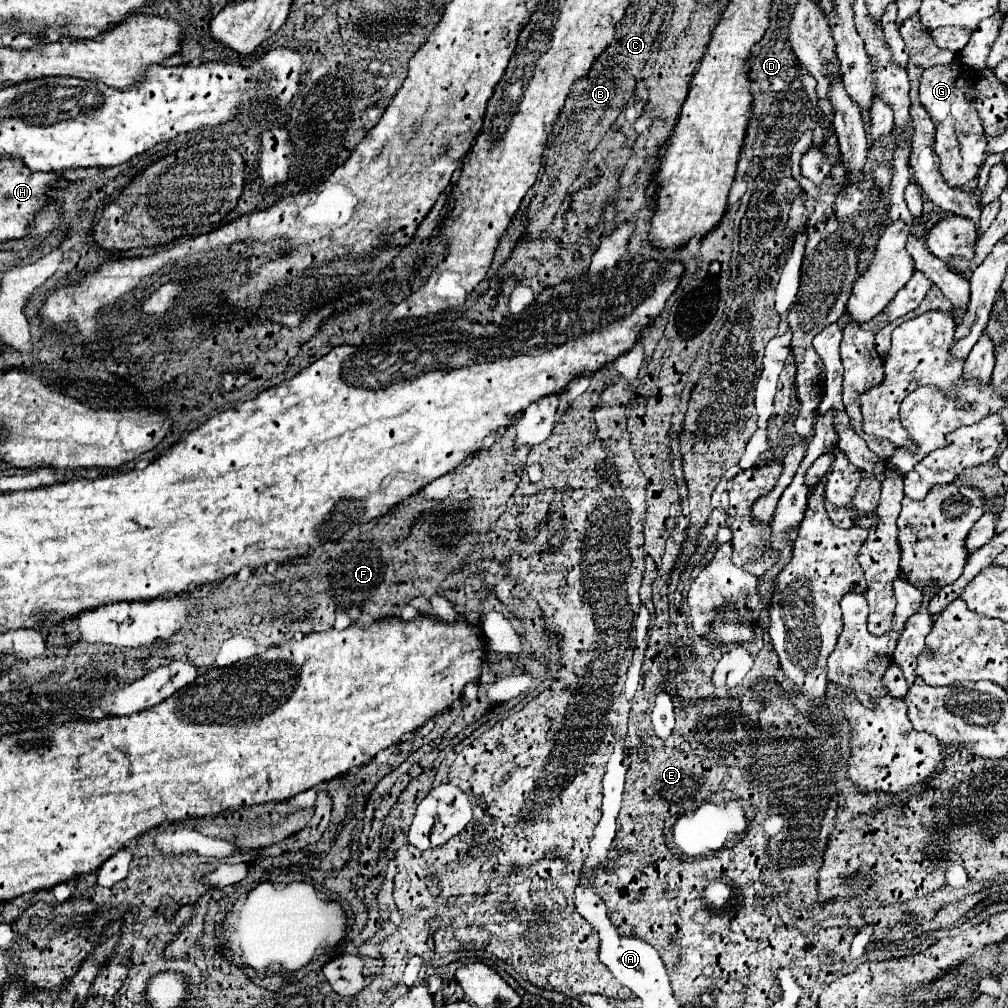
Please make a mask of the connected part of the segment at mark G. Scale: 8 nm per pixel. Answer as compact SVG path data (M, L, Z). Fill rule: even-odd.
M956 59L956 67L930 67L920 79L920 103L936 125L934 153L940 157L940 175L950 187L962 187L968 181L976 179L986 153L980 117L974 105L966 103L964 99L964 75L976 77L978 73L970 67L964 67L964 63Z

